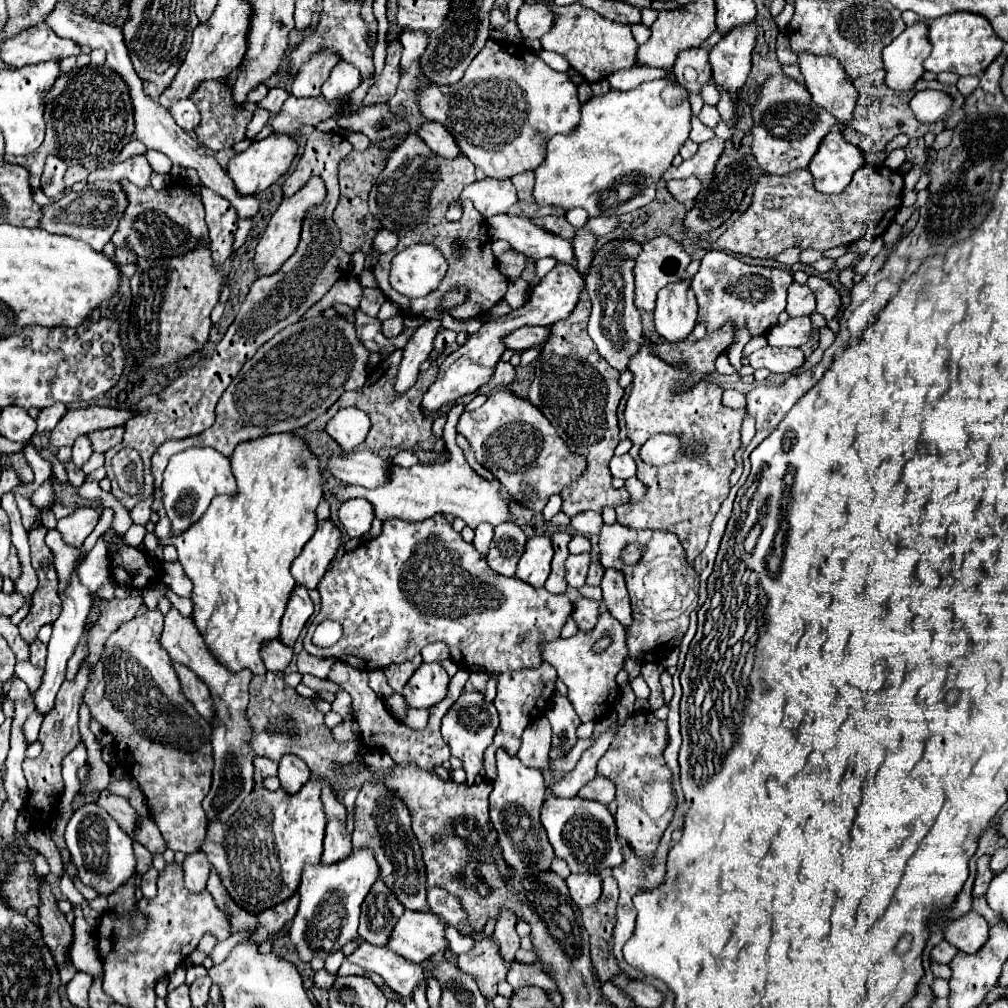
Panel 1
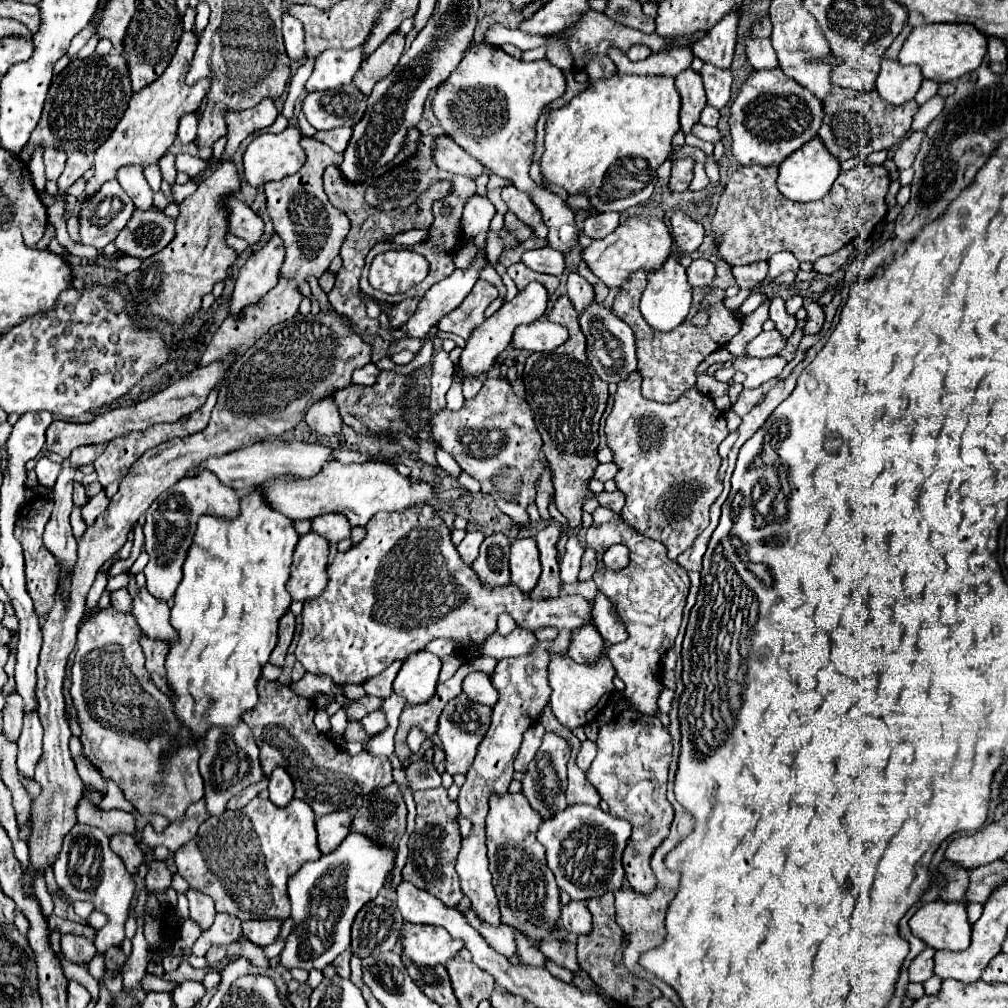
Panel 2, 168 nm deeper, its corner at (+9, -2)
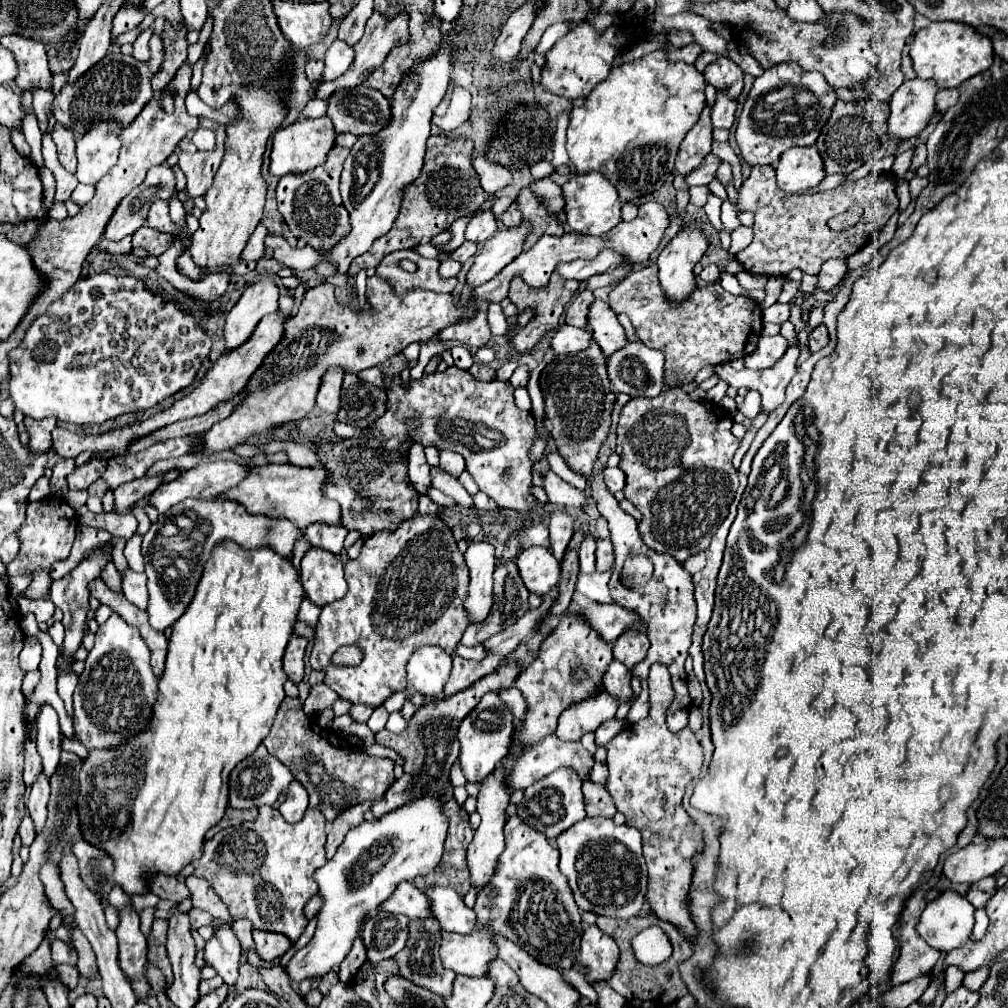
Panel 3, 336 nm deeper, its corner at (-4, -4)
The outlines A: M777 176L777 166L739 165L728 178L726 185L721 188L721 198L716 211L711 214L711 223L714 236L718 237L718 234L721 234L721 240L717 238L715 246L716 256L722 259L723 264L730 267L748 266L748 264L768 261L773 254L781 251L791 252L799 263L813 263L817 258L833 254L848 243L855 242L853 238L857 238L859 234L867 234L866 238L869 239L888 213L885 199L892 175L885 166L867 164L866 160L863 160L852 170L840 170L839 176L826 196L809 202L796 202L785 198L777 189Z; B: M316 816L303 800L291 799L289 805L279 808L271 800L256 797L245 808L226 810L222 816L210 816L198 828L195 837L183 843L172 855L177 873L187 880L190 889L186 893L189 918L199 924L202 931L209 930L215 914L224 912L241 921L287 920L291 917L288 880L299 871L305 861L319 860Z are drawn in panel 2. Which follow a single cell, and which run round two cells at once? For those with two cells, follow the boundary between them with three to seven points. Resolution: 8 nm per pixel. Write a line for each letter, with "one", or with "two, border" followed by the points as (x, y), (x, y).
A: one
B: two, border (190, 889), (193, 888), (207, 895), (212, 900), (216, 912)

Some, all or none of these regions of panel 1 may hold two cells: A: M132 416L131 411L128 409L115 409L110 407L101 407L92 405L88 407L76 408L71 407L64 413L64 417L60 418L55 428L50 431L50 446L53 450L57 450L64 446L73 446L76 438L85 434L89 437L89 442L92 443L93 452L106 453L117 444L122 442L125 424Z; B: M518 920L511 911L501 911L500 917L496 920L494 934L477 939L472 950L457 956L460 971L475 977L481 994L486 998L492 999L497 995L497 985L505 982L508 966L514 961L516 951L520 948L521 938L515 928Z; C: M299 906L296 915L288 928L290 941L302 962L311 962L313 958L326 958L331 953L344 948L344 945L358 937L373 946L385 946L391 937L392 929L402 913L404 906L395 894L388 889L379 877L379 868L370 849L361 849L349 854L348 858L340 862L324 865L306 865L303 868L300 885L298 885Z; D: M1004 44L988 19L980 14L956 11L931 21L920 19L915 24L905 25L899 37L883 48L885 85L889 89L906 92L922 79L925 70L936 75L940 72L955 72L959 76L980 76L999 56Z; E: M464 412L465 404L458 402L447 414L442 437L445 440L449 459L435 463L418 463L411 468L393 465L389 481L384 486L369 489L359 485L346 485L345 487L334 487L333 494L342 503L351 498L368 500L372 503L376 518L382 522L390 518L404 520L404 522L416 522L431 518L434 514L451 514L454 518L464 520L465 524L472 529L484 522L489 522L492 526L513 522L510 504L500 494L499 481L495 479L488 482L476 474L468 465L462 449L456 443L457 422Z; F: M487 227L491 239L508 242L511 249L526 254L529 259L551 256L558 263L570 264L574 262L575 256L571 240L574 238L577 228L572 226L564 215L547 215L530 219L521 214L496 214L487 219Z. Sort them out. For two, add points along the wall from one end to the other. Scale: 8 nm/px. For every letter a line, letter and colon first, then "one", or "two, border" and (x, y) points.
A: two, border (124, 425), (98, 428), (86, 434)
B: two, border (490, 938), (496, 943), (501, 958), (508, 965)
C: two, border (378, 876), (360, 905), (356, 930), (357, 937)
D: two, border (929, 21), (927, 38), (931, 43), (931, 49), (922, 61), (925, 69)
E: one
F: two, border (533, 219), (542, 228), (570, 241)

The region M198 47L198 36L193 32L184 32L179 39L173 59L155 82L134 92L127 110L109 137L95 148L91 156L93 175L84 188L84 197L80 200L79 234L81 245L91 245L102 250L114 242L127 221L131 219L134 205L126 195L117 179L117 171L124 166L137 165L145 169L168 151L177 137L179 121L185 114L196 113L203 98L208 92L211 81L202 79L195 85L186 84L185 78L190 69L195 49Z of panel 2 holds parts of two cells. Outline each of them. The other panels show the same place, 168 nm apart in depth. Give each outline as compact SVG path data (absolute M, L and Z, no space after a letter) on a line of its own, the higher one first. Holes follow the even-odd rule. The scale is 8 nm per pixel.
M193 31L184 32L173 53L173 59L162 75L146 88L133 93L121 120L109 137L95 148L91 156L94 172L91 179L86 182L84 199L94 196L103 184L116 180L117 171L121 167L137 165L145 169L150 164L158 163L158 160L168 152L169 146L178 138L177 131L181 117L196 113L211 84L209 79L202 79L195 85L186 84L186 74L191 67L197 47L198 36Z
M117 180L103 184L99 192L90 198L82 198L80 203L80 243L98 250L115 241L134 211L131 198Z

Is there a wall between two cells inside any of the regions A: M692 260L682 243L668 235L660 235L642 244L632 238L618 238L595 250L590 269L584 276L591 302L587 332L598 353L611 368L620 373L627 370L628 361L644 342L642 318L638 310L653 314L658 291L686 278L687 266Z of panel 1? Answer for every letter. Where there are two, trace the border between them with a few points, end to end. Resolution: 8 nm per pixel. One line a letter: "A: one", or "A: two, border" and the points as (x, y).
A: two, border (642, 244), (632, 267), (634, 304), (638, 309)

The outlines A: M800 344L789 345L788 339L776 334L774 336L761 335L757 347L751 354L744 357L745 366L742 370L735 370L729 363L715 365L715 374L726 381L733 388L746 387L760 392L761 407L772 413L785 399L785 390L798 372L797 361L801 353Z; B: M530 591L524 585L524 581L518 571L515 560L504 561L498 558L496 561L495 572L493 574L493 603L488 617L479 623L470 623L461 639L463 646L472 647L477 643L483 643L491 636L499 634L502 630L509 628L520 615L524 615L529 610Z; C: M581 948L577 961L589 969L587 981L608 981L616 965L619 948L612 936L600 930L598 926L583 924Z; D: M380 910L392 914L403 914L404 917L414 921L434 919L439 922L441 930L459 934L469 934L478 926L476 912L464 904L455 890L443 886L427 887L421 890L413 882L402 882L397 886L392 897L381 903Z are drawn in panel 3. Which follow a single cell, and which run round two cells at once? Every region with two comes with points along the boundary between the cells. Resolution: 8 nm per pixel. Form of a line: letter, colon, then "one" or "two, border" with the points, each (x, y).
A: two, border (789, 345), (785, 352), (767, 368), (757, 370), (744, 367)
B: one
C: one
D: two, border (423, 890), (422, 892), (437, 919)

